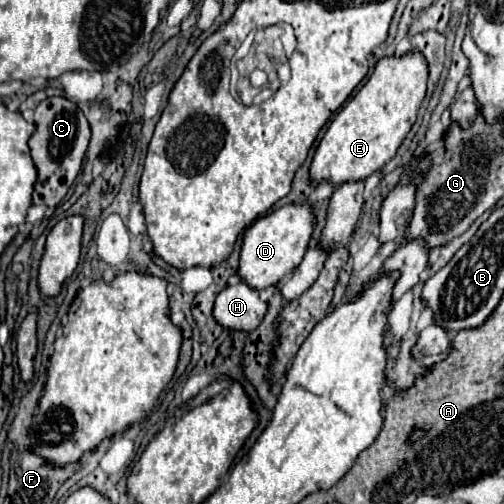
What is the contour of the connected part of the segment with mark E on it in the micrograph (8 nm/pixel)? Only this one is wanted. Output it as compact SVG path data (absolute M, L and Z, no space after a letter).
M417 50L405 56L381 58L365 86L329 124L311 162L311 180L343 184L365 180L369 174L381 170L395 156L403 138L415 124L417 110L425 98L427 74L427 60Z

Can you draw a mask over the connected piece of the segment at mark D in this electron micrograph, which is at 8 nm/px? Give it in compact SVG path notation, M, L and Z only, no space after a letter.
M309 202L303 204L287 204L271 214L259 218L243 238L241 258L239 258L239 274L241 278L255 290L263 290L271 284L281 282L289 272L293 272L299 262L303 260L313 228L315 228L315 214Z

